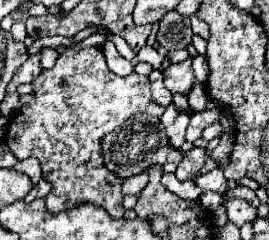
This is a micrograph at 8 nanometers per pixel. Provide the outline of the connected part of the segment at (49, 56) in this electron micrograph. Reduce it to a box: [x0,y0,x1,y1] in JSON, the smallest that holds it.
[40,48,58,68]

